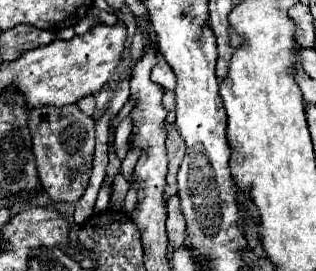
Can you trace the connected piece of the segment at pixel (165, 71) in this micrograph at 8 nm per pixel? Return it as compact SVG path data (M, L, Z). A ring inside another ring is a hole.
M159 56L159 62L153 66L153 72L151 72L151 80L161 84L163 88L167 90L173 90L175 88L175 76L173 76L173 70L171 66Z

